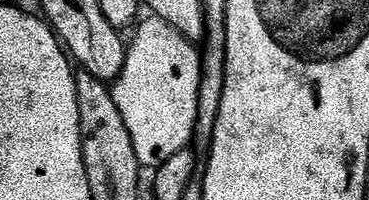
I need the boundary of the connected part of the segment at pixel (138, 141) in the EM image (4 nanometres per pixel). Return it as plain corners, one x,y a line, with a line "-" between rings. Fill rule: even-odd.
155,17
141,18
134,34
127,44
126,65
111,84
112,96
126,129
130,129
141,168
155,169
170,161
174,153
189,150
192,143
198,117
201,52
178,29

